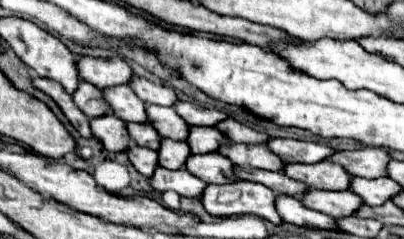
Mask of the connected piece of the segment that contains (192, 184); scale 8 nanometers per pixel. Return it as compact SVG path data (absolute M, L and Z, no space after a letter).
M158 166L154 170L154 176L150 178L150 186L164 194L166 190L174 190L180 196L188 196L188 198L198 198L202 194L202 190L206 188L206 182L198 180L196 176L192 176L186 168L180 170L168 170Z

